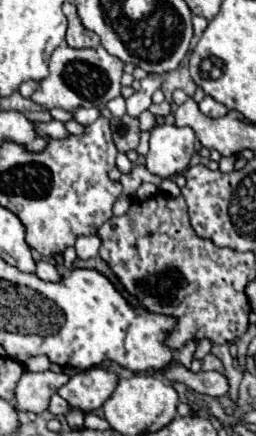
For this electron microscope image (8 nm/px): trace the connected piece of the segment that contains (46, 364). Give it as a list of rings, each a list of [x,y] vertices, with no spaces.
[[[45,355],[32,357],[29,361],[24,364],[24,368],[31,372],[46,371],[50,368],[51,362]]]

